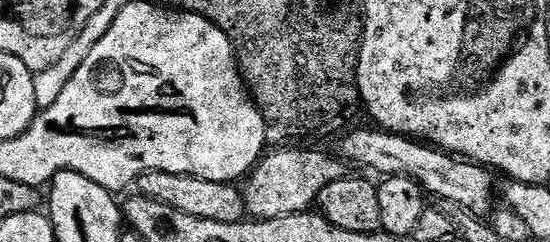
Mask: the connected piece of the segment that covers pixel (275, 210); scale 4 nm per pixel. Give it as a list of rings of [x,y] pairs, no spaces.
[[[276,148],[256,163],[247,179],[248,187],[242,190],[244,209],[253,219],[274,220],[311,211],[320,201],[322,188],[345,177],[346,166],[339,157],[327,158],[320,150],[304,149],[308,148]]]

